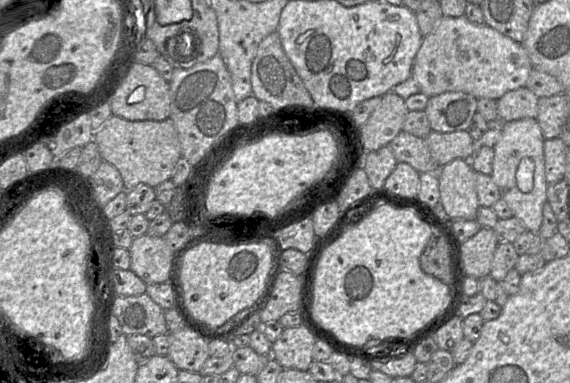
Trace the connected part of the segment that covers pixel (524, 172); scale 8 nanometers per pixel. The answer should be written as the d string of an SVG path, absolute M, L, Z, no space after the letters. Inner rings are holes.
M535 118L501 123L502 136L494 148L490 174L499 188L501 198L531 232L538 232L543 221L543 206L547 202L548 182L545 175L544 142L541 127Z

